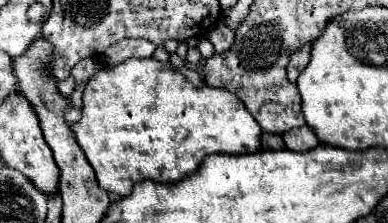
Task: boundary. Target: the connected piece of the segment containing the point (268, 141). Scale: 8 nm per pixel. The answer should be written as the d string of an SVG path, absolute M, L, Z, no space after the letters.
M263 133L263 135L261 135L261 151L265 151L265 149L283 149L283 139L281 139L281 135Z

